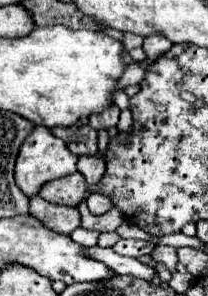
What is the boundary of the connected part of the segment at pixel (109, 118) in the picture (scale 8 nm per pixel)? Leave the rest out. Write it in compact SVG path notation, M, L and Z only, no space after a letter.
M112 103L112 107L108 107L108 111L102 111L102 115L90 115L90 127L94 127L96 131L110 129L118 123L118 115L120 115L120 109Z

